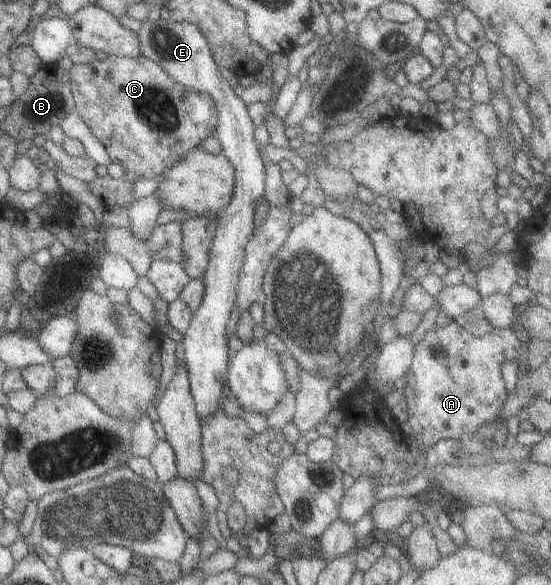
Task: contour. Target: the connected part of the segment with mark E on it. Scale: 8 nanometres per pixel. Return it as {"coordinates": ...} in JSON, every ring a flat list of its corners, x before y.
{"coordinates":[[144,20,139,29,140,56,157,63,163,72,185,90,208,96,214,104,216,123,213,136,219,141,221,154,231,163,235,173,235,184,229,204,219,211,212,245,208,252,208,263,202,281,204,293,201,304,193,311,187,329,182,334,180,345,182,359,188,376,188,387,195,416,199,421,213,416,219,408,225,390,226,366,229,357,225,326,233,309,235,285,243,249,253,230,254,207,261,202,264,193,264,164,258,157,254,143,254,125,245,105,229,87,213,62,205,39,189,23]]}

